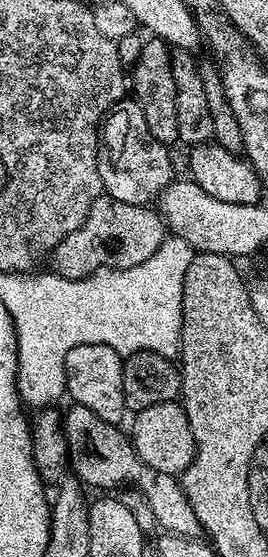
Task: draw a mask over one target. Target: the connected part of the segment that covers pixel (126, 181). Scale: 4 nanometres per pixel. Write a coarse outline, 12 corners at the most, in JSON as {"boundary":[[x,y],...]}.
{"boundary":[[139,100],[102,122],[103,192],[155,202],[174,180],[169,146]]}

